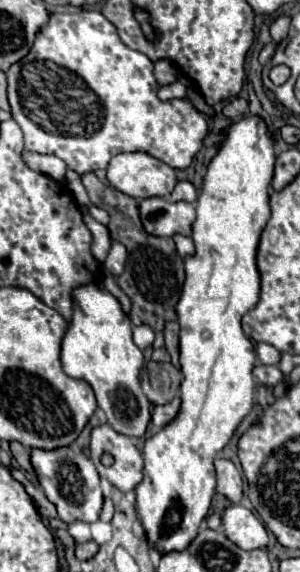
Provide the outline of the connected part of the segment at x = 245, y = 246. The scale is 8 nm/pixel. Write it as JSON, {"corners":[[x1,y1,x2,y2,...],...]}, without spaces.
{"corners":[[244,116,236,122,232,122,224,132,224,142,218,150,218,154,210,160,208,164,208,172,204,176,204,182,202,182,202,192,198,194,198,200,196,200,196,222,192,224,192,240,194,240,194,246,196,246,196,252,192,256,186,256,184,258,184,264,186,264,186,282,184,282,184,288,182,288,182,296,176,304,176,314,178,314,178,324,180,324,180,370,182,370,182,386,180,386,180,392,182,392,182,404,180,404,180,412,174,420,170,420,160,432,156,432,152,438,146,440,144,444,144,450,142,450,142,456,144,456,144,480,136,486,136,510,138,510,138,516,144,524,144,530,146,530,146,536,148,540,152,540,158,548,158,552,168,552,168,550,184,550,184,546,188,546,188,542,192,542,192,538,198,534,198,526,200,522,206,518,208,510,210,510,210,504,212,504,212,496,214,496,214,490,216,490,216,478,214,478,214,456,230,442,234,430,238,428,238,424,242,422,242,418,252,410,252,404,254,404,254,362,256,362,256,352,254,352,254,344,248,340,248,336,242,332,242,316,252,310,258,302,258,296,260,296,260,274,256,270,256,246,258,246,258,240,260,240,260,232,264,230,268,218,270,218,270,182,272,182,272,176,274,176,274,162,276,162,276,154,274,154,274,138,272,138,272,130,268,126,268,122,260,116]]}

